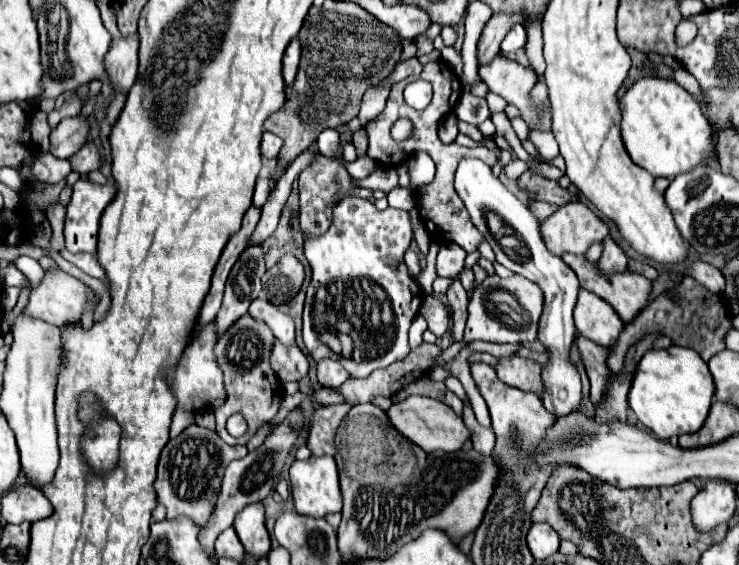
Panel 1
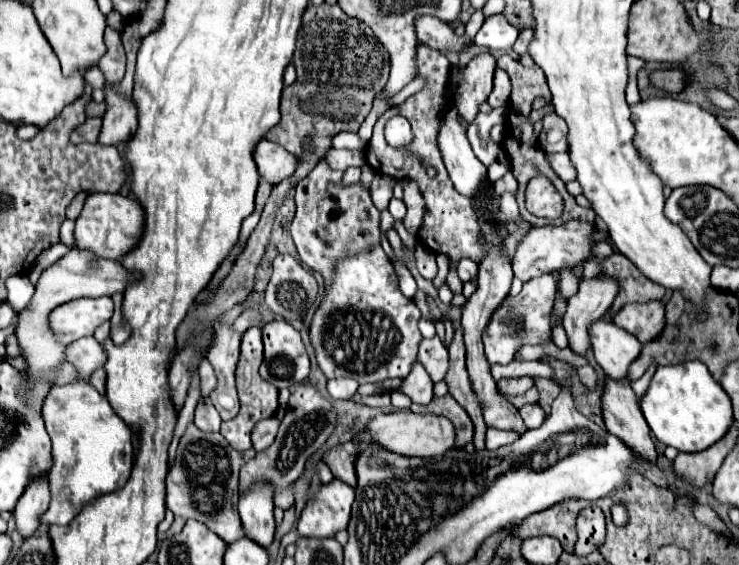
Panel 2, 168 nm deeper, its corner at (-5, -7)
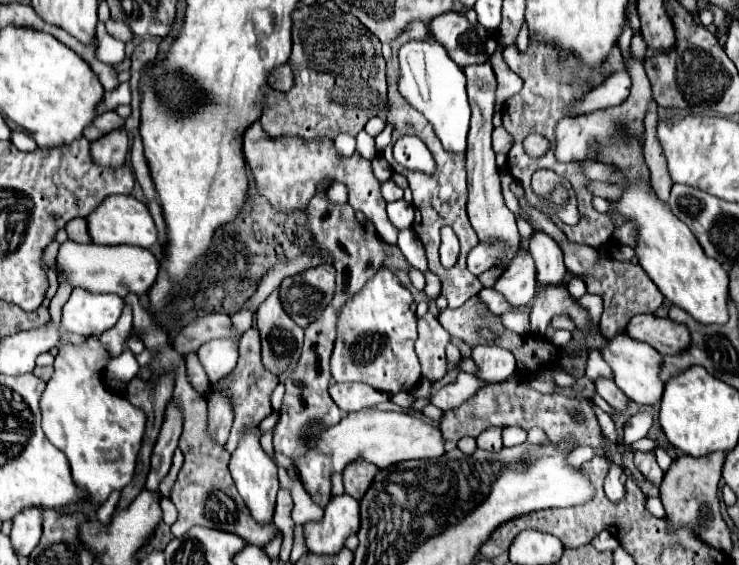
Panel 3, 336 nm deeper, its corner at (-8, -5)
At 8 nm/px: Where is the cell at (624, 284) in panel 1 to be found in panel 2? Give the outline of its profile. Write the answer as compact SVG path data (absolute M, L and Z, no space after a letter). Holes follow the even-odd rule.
M663 301L647 303L627 303L613 313L611 321L629 333L633 333L641 343L647 343L665 325L665 305Z

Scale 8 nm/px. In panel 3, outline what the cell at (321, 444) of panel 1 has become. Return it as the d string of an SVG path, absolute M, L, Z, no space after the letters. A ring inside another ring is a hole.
M364 461L352 463L348 469L344 469L344 489L348 495L352 495L356 501L364 497L368 487L372 485L378 469L374 465L364 465Z

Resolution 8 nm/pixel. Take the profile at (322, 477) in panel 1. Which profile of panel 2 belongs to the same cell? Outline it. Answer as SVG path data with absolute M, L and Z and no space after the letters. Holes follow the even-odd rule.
M333 479L327 485L319 485L315 495L305 501L297 527L299 535L321 539L333 537L337 531L347 529L353 499L353 487L339 479Z

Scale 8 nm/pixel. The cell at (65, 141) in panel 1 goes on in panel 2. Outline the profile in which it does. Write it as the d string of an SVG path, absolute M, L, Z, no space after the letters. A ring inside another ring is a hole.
M95 117L95 119L87 119L79 127L75 127L71 131L69 139L71 139L73 145L79 145L79 143L97 143L99 133L101 133L101 117Z

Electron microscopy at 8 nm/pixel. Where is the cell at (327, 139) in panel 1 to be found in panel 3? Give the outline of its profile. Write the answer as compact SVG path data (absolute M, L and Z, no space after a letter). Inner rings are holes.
M360 131L358 135L356 135L356 149L358 149L358 153L362 155L362 157L366 157L366 159L372 159L372 157L376 157L376 147L374 147L374 139L366 133L366 131Z

